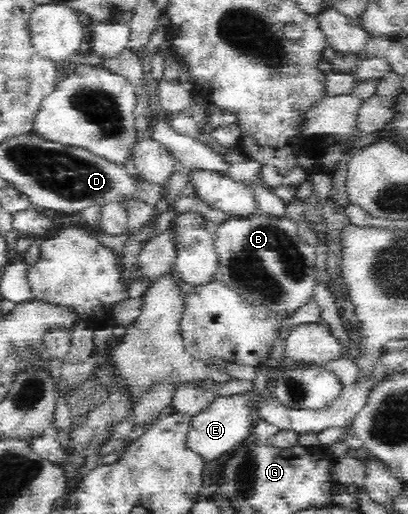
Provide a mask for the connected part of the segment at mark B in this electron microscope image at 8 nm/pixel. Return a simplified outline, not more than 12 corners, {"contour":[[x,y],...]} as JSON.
{"contour":[[231,217],[218,279],[280,326],[313,299],[296,221]]}

